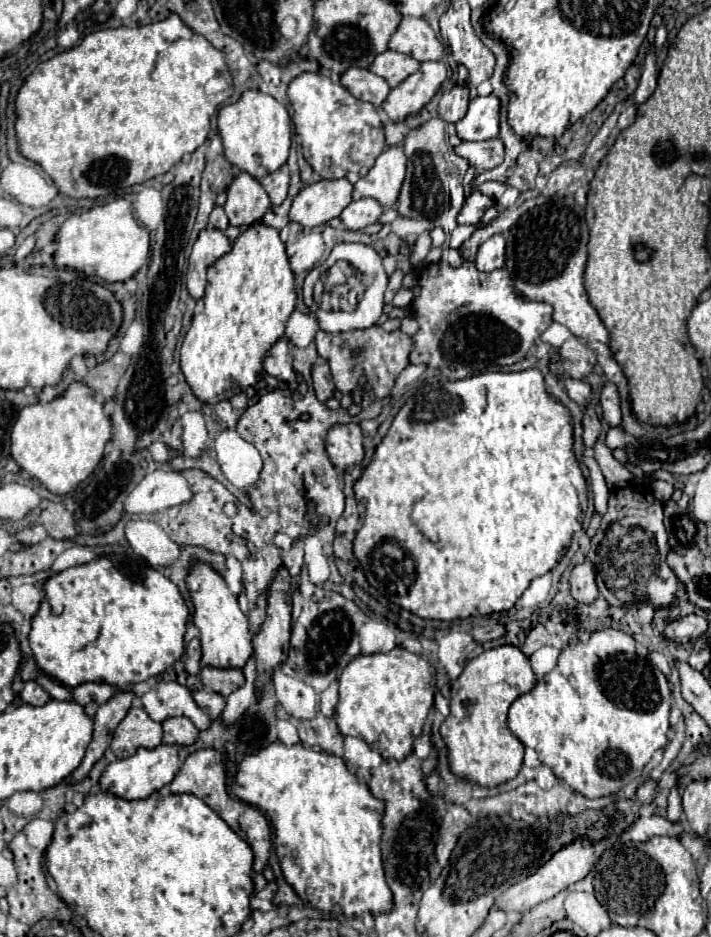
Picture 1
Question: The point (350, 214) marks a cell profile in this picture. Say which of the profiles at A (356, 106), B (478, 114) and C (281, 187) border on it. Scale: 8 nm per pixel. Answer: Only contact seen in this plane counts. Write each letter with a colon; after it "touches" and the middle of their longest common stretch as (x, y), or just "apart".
A: apart
B: apart
C: apart

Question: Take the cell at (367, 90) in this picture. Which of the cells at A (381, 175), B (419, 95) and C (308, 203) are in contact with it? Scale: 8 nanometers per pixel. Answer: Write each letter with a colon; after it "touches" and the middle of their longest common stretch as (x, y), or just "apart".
A: apart
B: touches (385, 96)
C: apart

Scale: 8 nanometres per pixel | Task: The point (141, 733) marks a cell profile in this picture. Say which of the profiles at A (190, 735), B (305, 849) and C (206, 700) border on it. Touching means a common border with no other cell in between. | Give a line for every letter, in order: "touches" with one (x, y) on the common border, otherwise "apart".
A: touches (162, 732)
B: apart
C: apart

